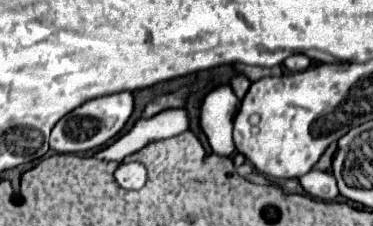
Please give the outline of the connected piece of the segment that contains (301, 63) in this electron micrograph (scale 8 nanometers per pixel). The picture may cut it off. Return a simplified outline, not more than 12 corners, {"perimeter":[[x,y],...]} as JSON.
{"perimeter":[[290,55],[284,67],[290,71],[304,71],[310,67],[306,55]]}

